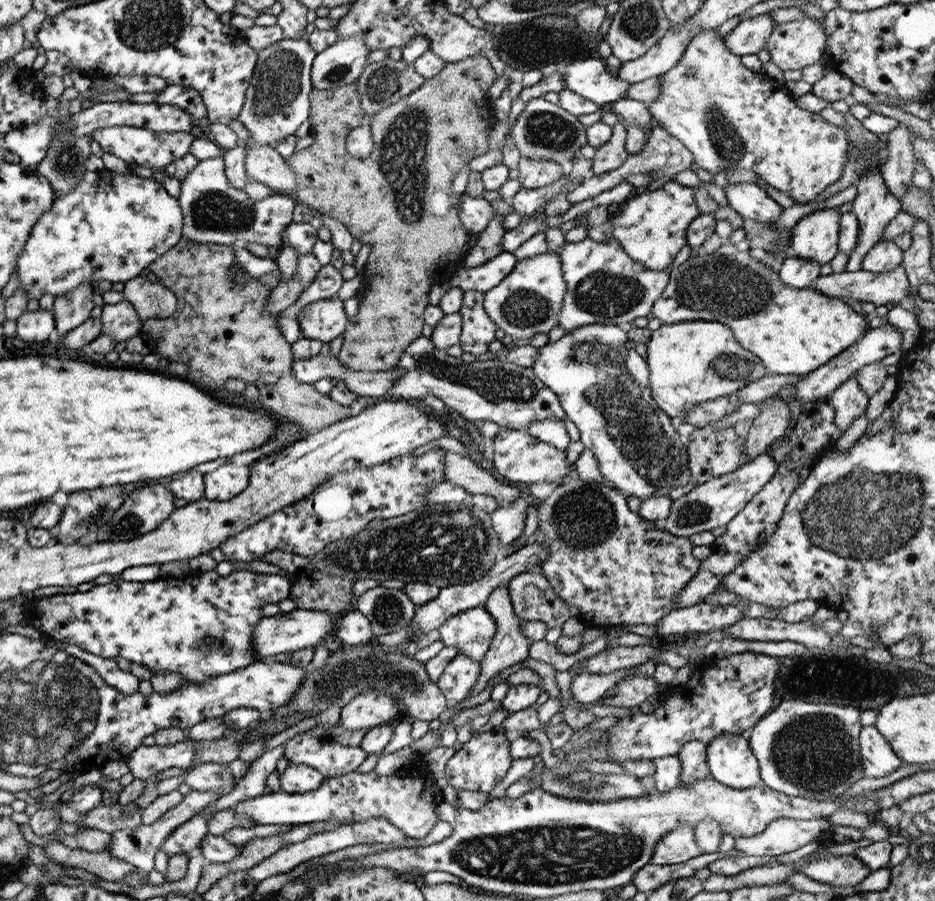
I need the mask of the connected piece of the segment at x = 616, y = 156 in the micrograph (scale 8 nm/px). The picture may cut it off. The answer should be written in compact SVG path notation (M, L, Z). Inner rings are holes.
M621 120L611 126L611 136L595 149L591 159L590 175L597 176L615 170L623 161L627 160L629 153L625 153L626 128Z

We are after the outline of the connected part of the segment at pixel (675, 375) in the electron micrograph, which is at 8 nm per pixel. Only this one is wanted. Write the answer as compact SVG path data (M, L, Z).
M685 320L679 323L661 324L650 332L650 337L646 342L646 353L644 361L648 368L651 398L671 421L673 418L684 420L684 414L691 410L694 404L735 393L760 376L767 374L759 358L741 348L735 342L731 329L720 322Z

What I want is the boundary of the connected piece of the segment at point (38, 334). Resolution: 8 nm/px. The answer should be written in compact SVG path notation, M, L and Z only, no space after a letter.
M51 310L23 311L16 318L15 334L23 342L41 342L54 329Z

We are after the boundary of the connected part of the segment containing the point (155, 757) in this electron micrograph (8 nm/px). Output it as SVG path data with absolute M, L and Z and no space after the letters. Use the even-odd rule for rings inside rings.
M184 739L171 746L139 745L129 753L127 769L134 778L148 780L156 772L168 768L189 768L197 740Z

